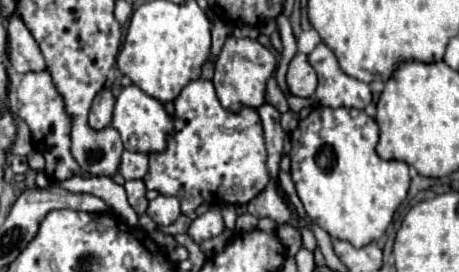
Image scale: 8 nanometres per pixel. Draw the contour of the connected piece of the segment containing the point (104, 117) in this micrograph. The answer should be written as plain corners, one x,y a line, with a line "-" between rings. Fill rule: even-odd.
104,87
104,89
94,97
94,103
92,103
92,109
90,109
88,123
90,123
94,129
106,127
106,125
112,121
114,103
116,103
116,99
114,99
112,89

